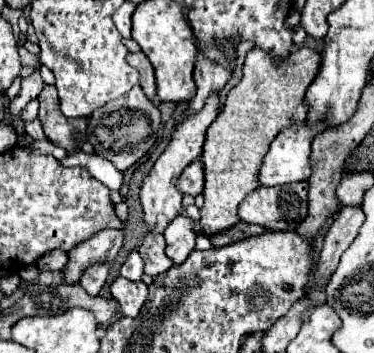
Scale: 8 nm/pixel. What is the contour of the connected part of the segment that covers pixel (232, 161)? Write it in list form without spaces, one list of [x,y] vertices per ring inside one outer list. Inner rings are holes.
[[[309,46],[293,50],[281,64],[275,64],[271,54],[261,48],[247,52],[243,78],[229,90],[225,108],[211,124],[203,146],[201,162],[205,164],[205,204],[199,220],[203,234],[211,236],[239,222],[237,208],[245,196],[257,188],[257,170],[269,150],[269,144],[279,130],[305,120],[307,108],[303,108],[303,96],[311,80],[319,74],[319,64],[319,52]]]

